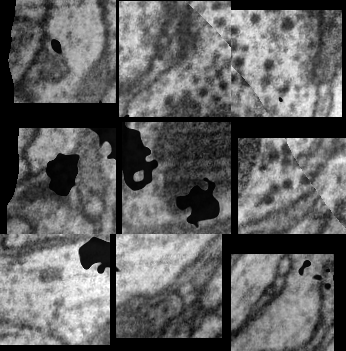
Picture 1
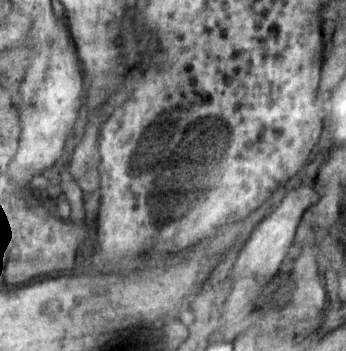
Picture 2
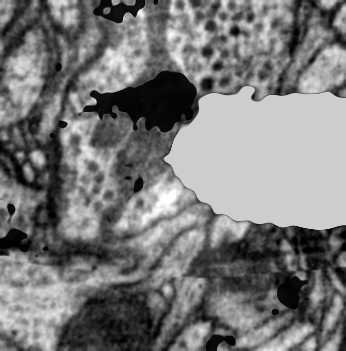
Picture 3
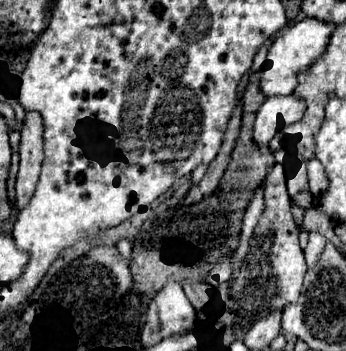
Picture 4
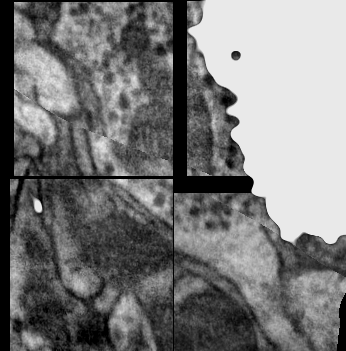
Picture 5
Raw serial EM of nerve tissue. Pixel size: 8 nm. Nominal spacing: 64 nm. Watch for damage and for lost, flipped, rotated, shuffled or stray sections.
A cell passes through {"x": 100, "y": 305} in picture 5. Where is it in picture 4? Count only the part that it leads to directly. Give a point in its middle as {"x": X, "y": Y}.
{"x": 200, "y": 293}

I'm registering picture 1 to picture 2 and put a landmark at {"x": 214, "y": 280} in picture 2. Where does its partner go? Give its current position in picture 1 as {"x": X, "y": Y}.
{"x": 212, "y": 253}

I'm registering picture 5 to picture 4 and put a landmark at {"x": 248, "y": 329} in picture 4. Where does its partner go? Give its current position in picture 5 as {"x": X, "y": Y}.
{"x": 52, "y": 339}

